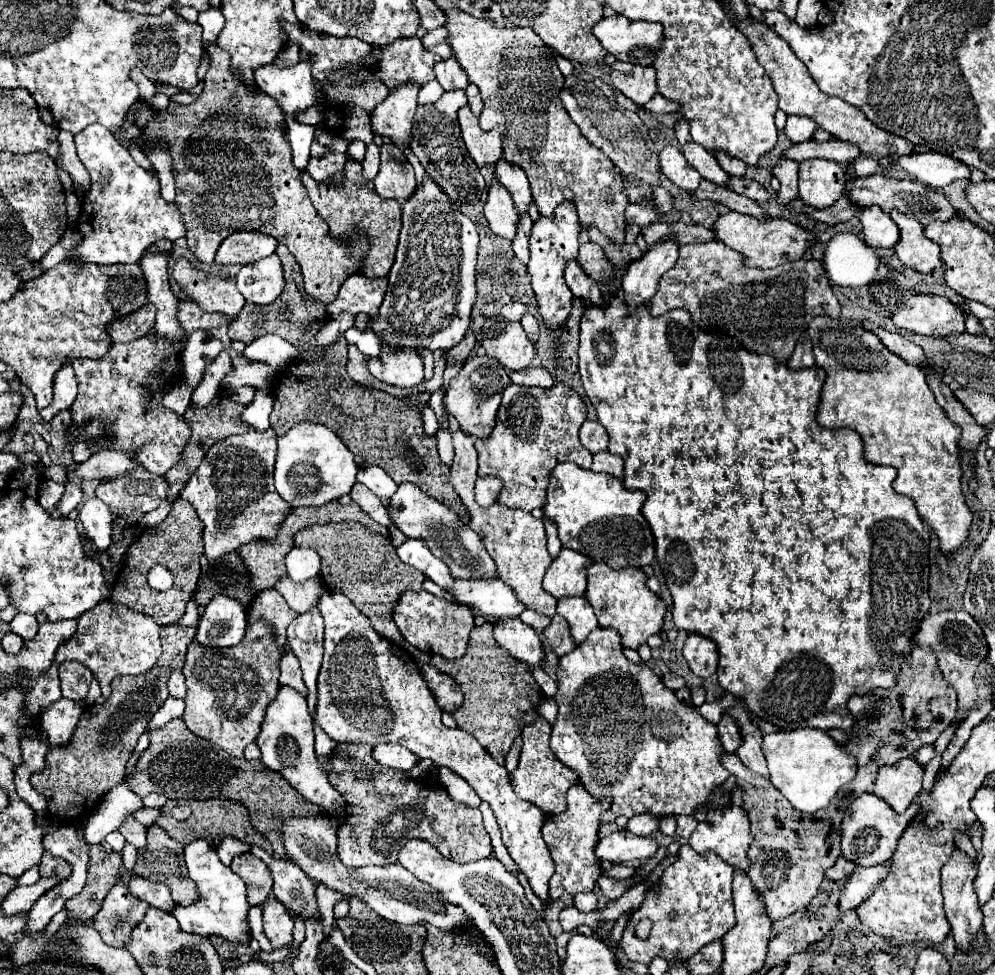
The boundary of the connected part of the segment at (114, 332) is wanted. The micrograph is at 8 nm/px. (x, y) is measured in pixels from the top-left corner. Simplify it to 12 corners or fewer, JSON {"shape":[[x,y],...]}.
{"shape":[[156,306],[138,312],[110,326],[114,342],[152,336]]}

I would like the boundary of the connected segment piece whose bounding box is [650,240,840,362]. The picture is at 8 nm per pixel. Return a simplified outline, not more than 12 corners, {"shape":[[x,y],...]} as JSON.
{"shape":[[720,240],[678,248],[650,314],[788,362],[840,316],[818,260],[746,268]]}

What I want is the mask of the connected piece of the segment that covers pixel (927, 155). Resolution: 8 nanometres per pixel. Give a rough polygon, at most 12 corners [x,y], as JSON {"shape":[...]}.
{"shape":[[938,152],[880,160],[900,166],[932,188],[970,178],[966,164]]}

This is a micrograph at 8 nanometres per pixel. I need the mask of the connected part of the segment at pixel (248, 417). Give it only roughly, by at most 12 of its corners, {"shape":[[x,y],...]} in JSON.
{"shape":[[256,390],[240,420],[264,432],[270,428],[272,392]]}

